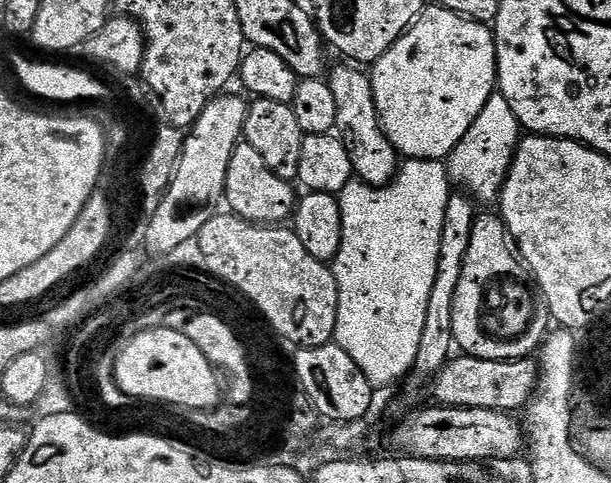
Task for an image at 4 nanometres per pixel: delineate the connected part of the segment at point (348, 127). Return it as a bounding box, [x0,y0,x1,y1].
[335,72,400,185]

